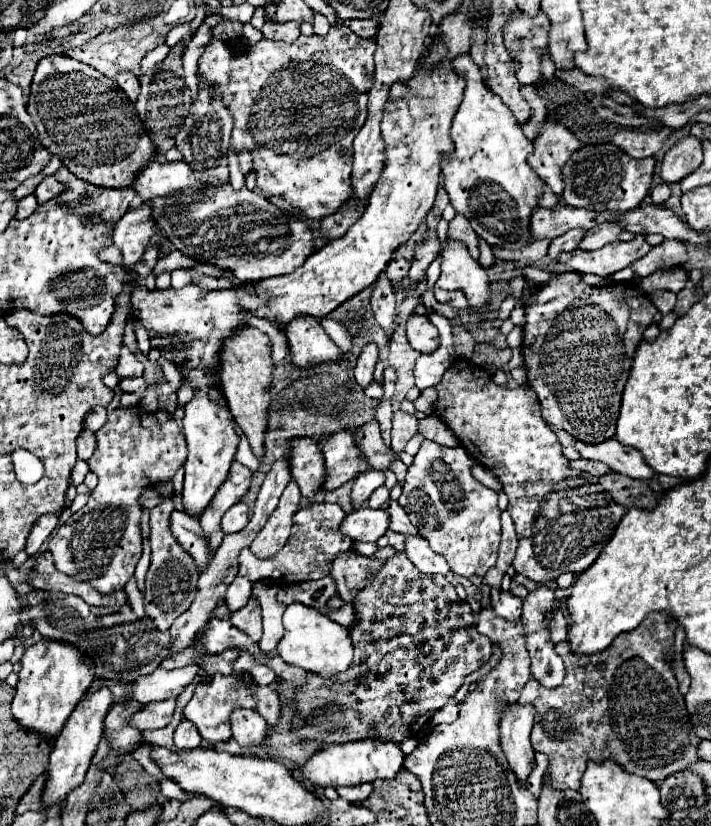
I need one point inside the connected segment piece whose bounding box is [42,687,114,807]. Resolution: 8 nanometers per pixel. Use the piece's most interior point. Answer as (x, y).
(70, 758)

